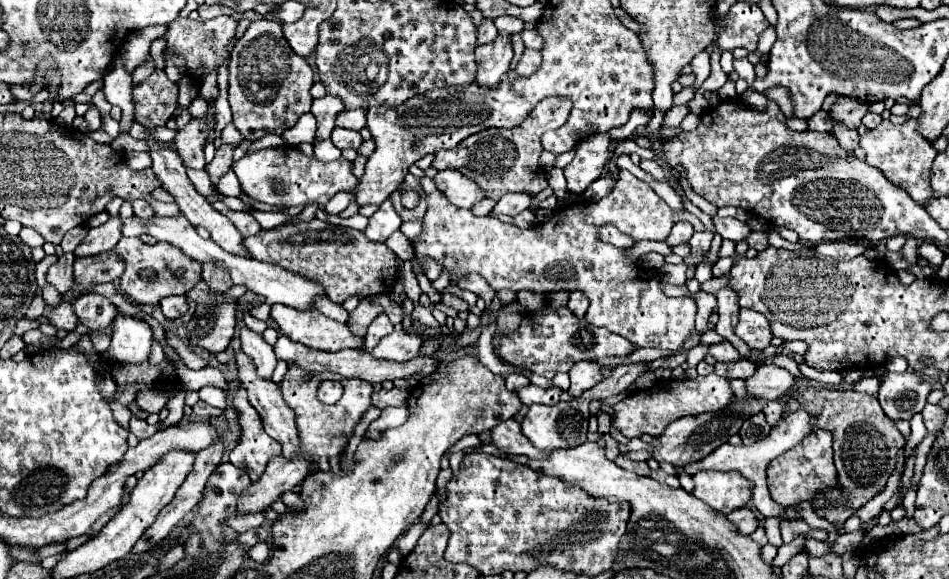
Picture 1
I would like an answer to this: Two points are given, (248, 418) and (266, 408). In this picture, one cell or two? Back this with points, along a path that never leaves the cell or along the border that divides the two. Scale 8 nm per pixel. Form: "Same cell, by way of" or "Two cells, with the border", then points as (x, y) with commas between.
Two cells, with the border (241, 386), (245, 387), (251, 406), (255, 408), (257, 414), (261, 417), (265, 432), (282, 446), (282, 456)

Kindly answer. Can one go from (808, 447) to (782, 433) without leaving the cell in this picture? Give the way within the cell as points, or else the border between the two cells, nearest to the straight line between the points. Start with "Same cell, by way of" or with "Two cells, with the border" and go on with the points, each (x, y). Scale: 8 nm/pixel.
Two cells, with the border (785, 508), (771, 498), (767, 482), (767, 468), (775, 458), (778, 458), (787, 450), (799, 444), (814, 429)

